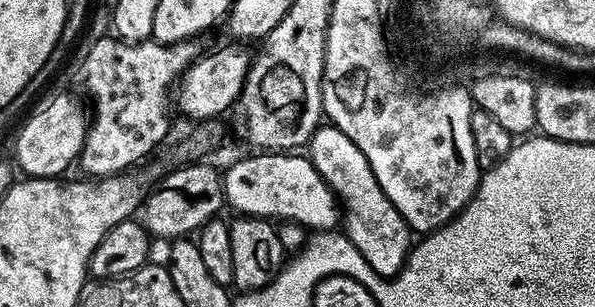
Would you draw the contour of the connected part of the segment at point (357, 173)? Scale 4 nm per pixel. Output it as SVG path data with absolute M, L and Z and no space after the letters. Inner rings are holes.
M320 126L310 135L308 158L338 197L344 213L344 234L352 242L352 246L360 250L364 262L368 262L368 266L372 266L376 274L387 278L397 276L412 247L412 229L400 210L392 206L380 182L376 182L376 174L372 174L372 166L368 166L368 158L364 158L360 146L356 146L356 142L352 142L352 138L348 138L348 134L344 134L339 128Z

